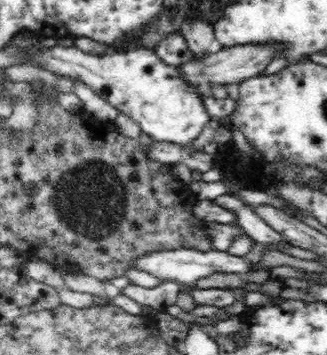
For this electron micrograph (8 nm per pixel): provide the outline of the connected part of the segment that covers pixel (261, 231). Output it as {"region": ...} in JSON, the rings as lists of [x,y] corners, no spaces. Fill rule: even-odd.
{"region":[[[235,195],[218,196],[215,203],[219,207],[231,210],[236,215],[236,221],[240,222],[243,231],[248,235],[254,243],[261,245],[269,245],[269,247],[277,247],[279,243],[285,240],[283,235],[269,227],[253,210],[252,206],[248,206]]]}

